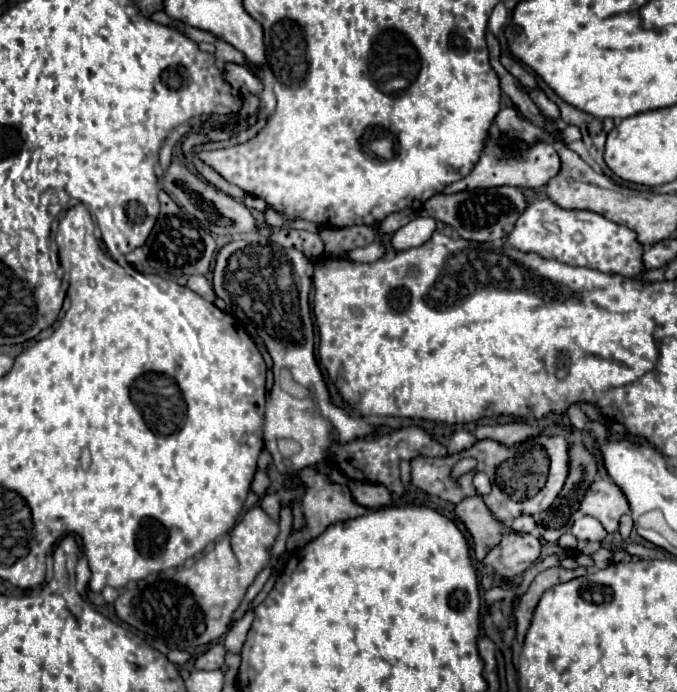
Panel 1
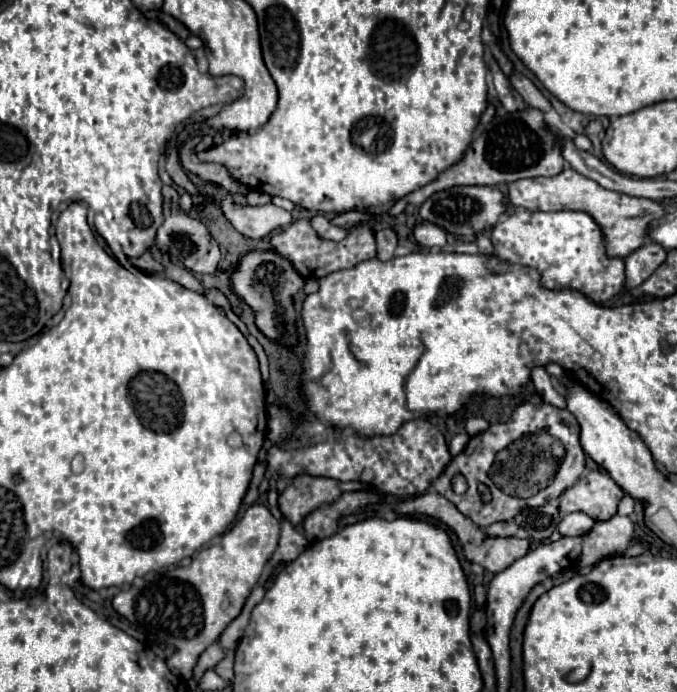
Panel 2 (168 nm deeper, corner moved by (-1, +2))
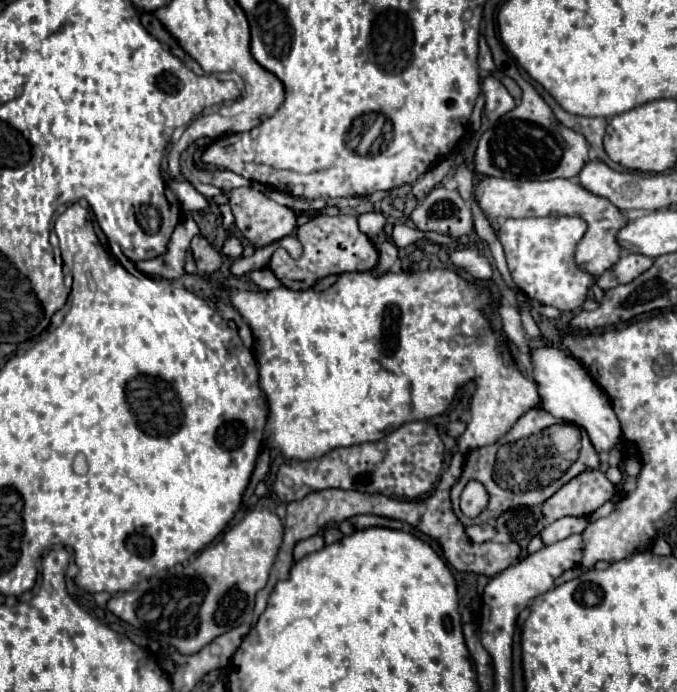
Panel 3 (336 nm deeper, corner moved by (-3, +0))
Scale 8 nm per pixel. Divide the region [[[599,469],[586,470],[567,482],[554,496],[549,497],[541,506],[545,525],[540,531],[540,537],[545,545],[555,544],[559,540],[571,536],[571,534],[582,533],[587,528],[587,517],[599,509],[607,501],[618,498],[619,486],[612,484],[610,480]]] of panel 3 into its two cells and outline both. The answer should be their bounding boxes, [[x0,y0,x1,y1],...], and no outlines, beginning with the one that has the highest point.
[[541,469,619,524],[539,516,587,545]]

